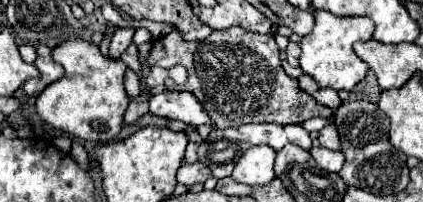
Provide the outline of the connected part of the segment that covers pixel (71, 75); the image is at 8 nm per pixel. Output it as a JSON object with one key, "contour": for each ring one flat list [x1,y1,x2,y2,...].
{"contour":[[70,39,60,43,52,57,64,67,64,77,50,83,36,99,36,113,38,117,62,131,70,137,82,141,96,141,108,143,114,141,122,129,124,113,128,109,128,95,124,91,124,71,126,65,120,59,106,59,102,57,100,49,82,39]]}

